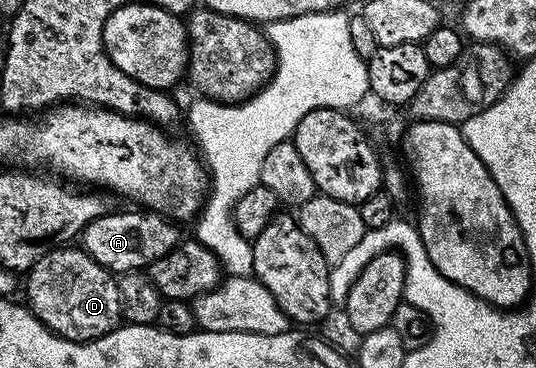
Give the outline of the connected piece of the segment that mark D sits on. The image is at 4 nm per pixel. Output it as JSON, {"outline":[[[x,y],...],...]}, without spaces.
{"outline":[[[73,247],[49,249],[27,270],[23,281],[24,300],[29,312],[35,314],[57,337],[68,341],[94,341],[122,324],[117,277],[95,263],[84,249],[69,248]]]}

